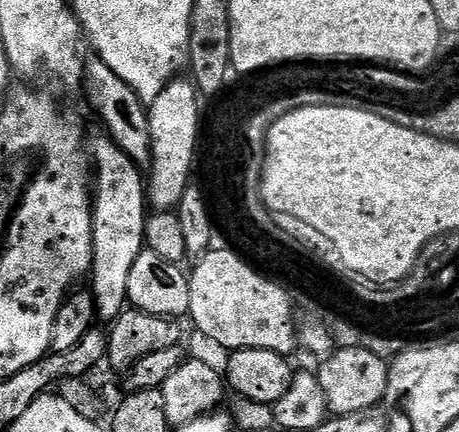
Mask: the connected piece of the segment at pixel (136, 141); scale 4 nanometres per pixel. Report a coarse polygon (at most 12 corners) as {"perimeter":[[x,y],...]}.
{"perimeter":[[84,62],[82,88],[107,135],[152,159],[148,104],[106,62]]}

